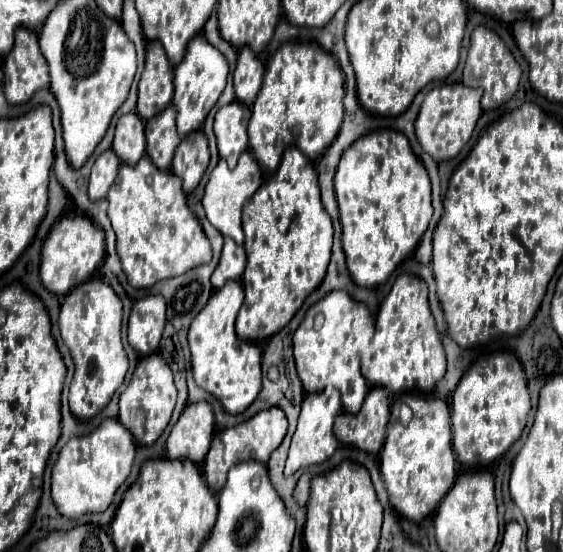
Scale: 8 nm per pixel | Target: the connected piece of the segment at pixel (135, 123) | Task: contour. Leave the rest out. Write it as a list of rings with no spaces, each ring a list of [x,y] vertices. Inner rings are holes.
[[[129,112],[119,118],[115,126],[115,140],[113,152],[121,158],[123,164],[139,162],[145,154],[145,134],[143,134],[143,120],[137,112]]]

